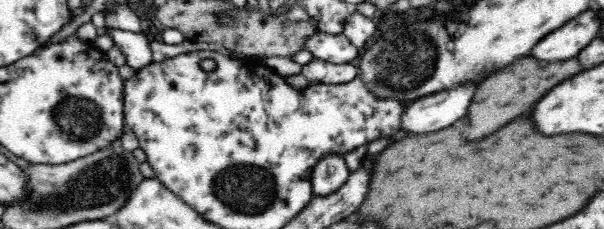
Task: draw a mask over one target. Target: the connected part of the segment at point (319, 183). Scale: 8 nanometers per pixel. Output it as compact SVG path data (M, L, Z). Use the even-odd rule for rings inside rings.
M328 155L310 174L313 195L324 197L338 191L351 173L342 155Z

